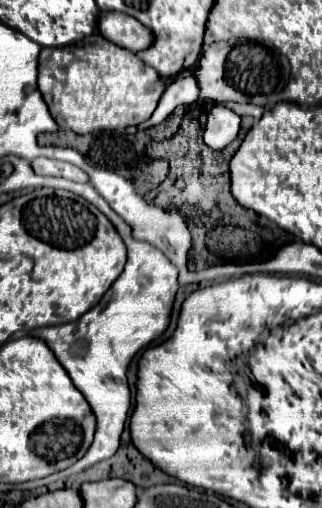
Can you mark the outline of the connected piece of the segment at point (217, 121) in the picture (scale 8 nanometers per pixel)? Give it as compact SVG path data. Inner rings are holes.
M226 106L208 108L208 124L204 130L204 142L212 150L226 148L240 130L240 116Z

